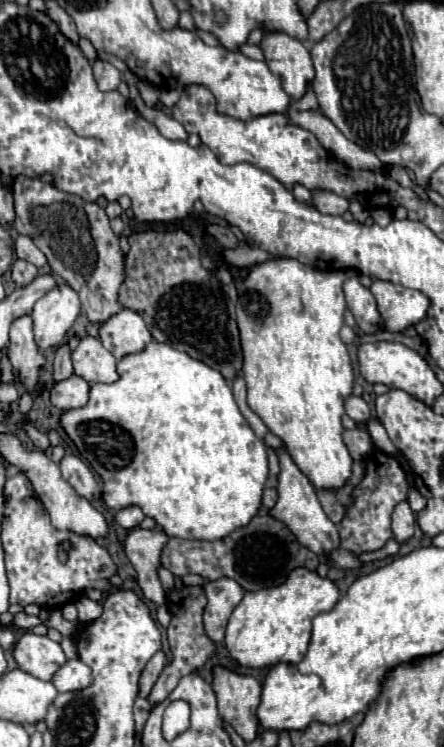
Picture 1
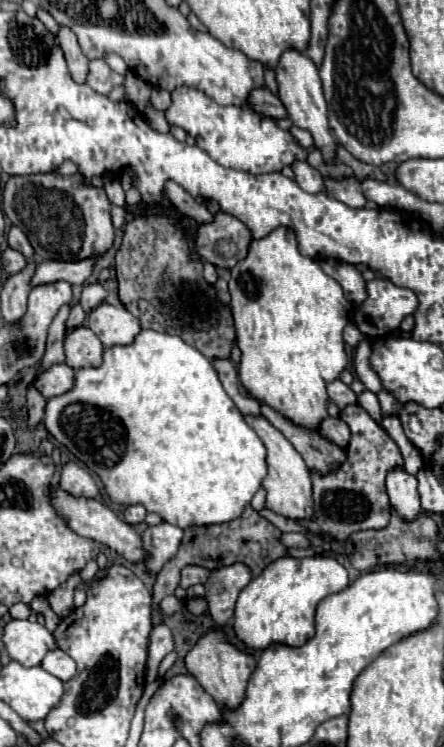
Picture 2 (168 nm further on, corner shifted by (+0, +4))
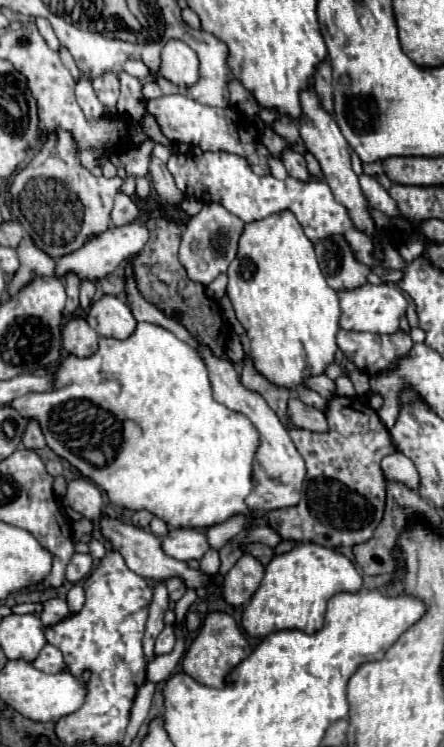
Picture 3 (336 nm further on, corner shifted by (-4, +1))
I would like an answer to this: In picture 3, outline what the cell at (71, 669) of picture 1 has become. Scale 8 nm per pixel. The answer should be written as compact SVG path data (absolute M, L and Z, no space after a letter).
M45 645L41 651L39 651L39 657L35 657L33 661L33 667L43 671L43 673L57 673L57 671L63 671L65 669L65 663L63 663L63 655L57 647L53 645Z

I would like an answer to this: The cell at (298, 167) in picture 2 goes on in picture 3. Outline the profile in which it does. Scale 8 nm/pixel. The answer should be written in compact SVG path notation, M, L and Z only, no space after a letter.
M287 147L287 149L281 151L281 161L283 161L283 165L285 165L285 169L287 169L287 173L291 177L301 179L301 181L309 179L309 171L305 167L305 159L303 159L301 153L297 153L297 151L293 151L293 149Z

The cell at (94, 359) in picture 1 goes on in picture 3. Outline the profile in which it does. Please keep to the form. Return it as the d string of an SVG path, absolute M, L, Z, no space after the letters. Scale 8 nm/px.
M71 317L63 327L63 347L77 357L89 357L97 351L99 335L87 325L83 317Z

